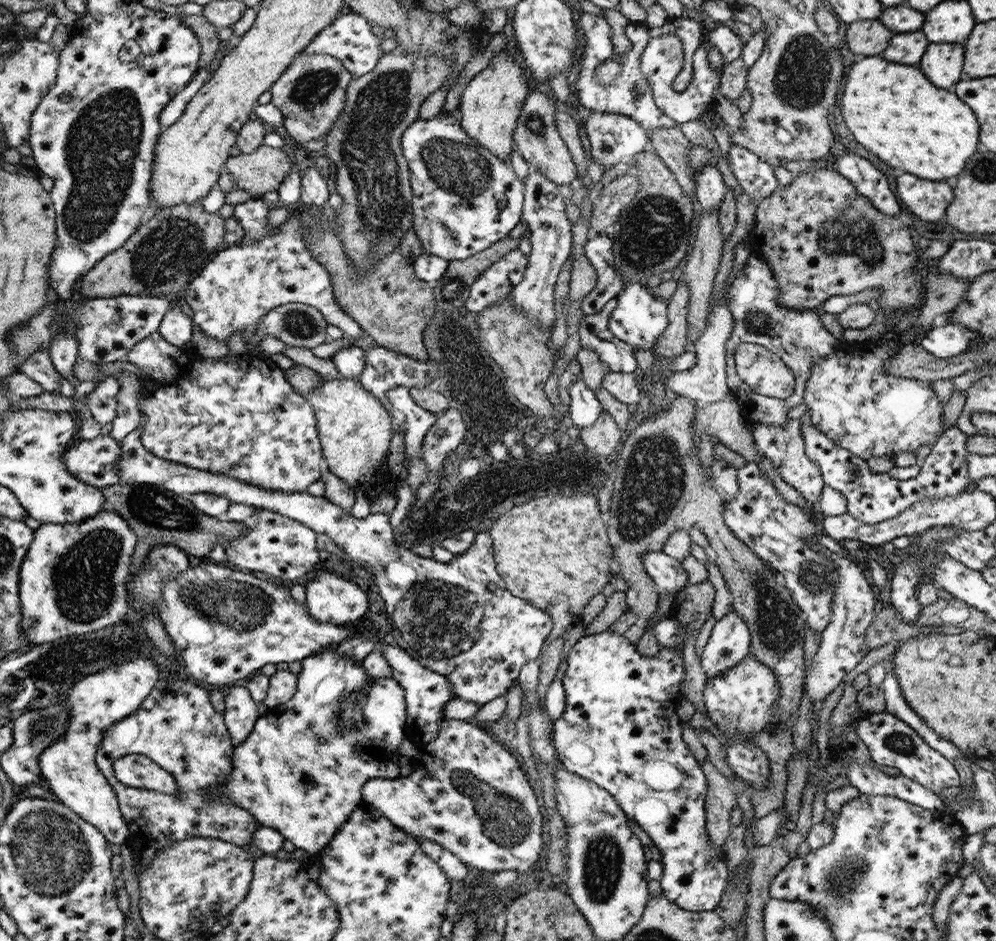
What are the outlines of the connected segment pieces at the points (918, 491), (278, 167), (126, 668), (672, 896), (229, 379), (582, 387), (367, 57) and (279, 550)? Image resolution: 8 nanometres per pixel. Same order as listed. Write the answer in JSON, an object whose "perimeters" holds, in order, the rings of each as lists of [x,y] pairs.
{"perimeters":[[[[809,412],[802,415],[800,420],[803,422],[806,454],[820,467],[822,480],[827,486],[844,494],[847,514],[865,524],[892,519],[922,499],[938,501],[946,497],[958,497],[973,488],[973,481],[967,471],[967,442],[970,436],[956,426],[946,428],[938,437],[928,456],[920,464],[918,476],[910,480],[896,480],[888,473],[872,473],[863,458],[836,446],[813,425]]],[[[265,145],[250,154],[231,156],[226,161],[226,171],[232,174],[235,188],[246,190],[255,198],[266,192],[277,192],[291,170],[287,154],[280,148]]],[[[134,652],[127,662],[89,674],[75,682],[63,696],[63,702],[60,702],[71,710],[70,723],[63,736],[50,744],[40,757],[41,774],[49,784],[53,799],[62,801],[82,820],[97,826],[105,839],[117,847],[126,842],[129,825],[121,812],[113,785],[97,766],[96,755],[109,727],[137,711],[152,694],[158,678],[160,674],[156,665]]],[[[610,629],[606,632],[586,634],[581,637],[570,650],[566,662],[567,669],[561,681],[563,682],[567,703],[562,716],[553,721],[553,745],[560,756],[562,765],[570,772],[597,784],[600,788],[606,789],[627,814],[627,818],[631,822],[639,824],[640,828],[651,838],[652,844],[659,848],[662,855],[661,863],[663,864],[662,879],[659,881],[668,900],[690,912],[713,911],[720,904],[730,872],[726,872],[726,870],[724,872],[722,870],[714,872],[714,864],[718,860],[723,860],[724,854],[722,850],[713,847],[711,838],[706,830],[705,798],[708,792],[707,780],[701,765],[696,761],[692,751],[683,741],[681,727],[683,721],[677,713],[677,708],[682,698],[681,684],[685,671],[681,650],[660,647],[656,656],[642,656],[636,650],[635,645],[628,641],[624,635],[616,634]]],[[[160,331],[148,335],[140,343],[132,348],[124,360],[130,364],[136,364],[142,370],[139,381],[141,389],[139,390],[139,410],[141,411],[141,440],[148,452],[154,453],[154,456],[162,457],[164,460],[179,462],[189,465],[190,468],[209,470],[210,472],[221,472],[226,477],[232,477],[238,481],[245,481],[246,485],[256,485],[260,489],[268,491],[282,491],[284,493],[306,493],[314,481],[320,481],[324,474],[321,469],[324,467],[324,450],[321,448],[320,436],[317,432],[317,417],[313,405],[306,397],[293,388],[288,383],[283,370],[277,367],[270,359],[268,354],[240,356],[236,361],[226,361],[224,359],[213,359],[200,357],[186,348],[178,348],[178,345],[170,344]]],[[[583,373],[569,387],[569,415],[580,429],[592,426],[603,411],[595,392],[586,384]]],[[[357,13],[340,15],[339,19],[326,28],[321,34],[314,39],[309,47],[305,47],[301,52],[303,54],[326,54],[338,58],[342,65],[352,74],[352,79],[358,79],[362,76],[369,75],[377,67],[380,59],[380,40],[372,34],[371,21]]],[[[267,509],[258,510],[245,522],[240,522],[248,528],[248,534],[234,538],[225,548],[227,565],[245,572],[267,572],[278,579],[301,581],[306,572],[314,568],[320,560],[320,552],[316,550],[316,532],[300,521],[286,517]]]]}

